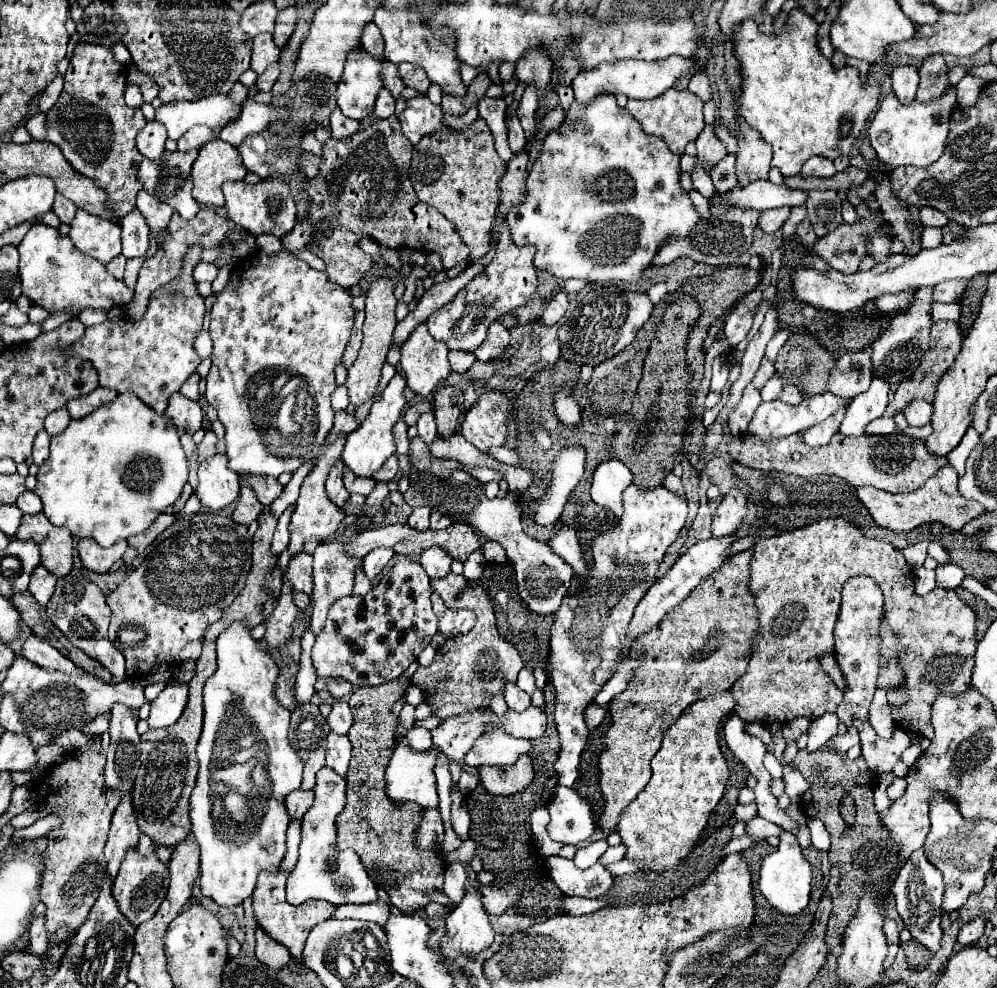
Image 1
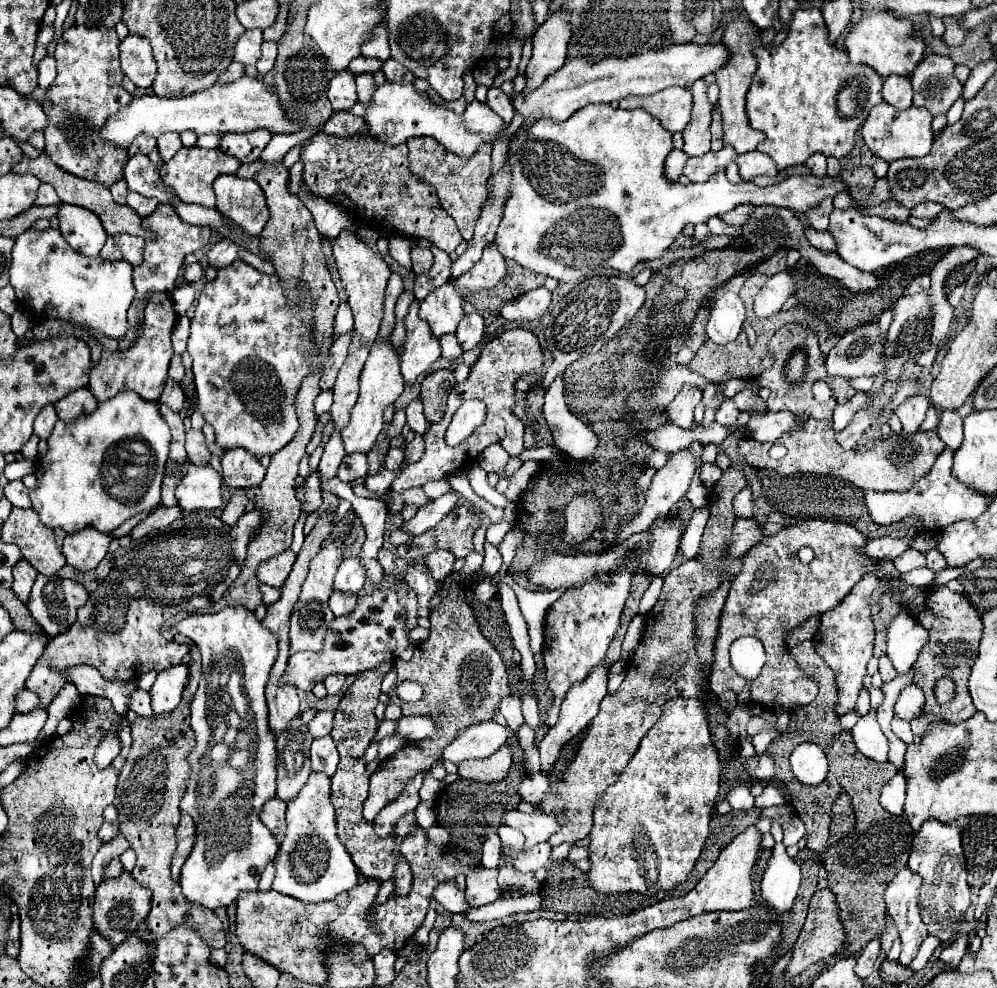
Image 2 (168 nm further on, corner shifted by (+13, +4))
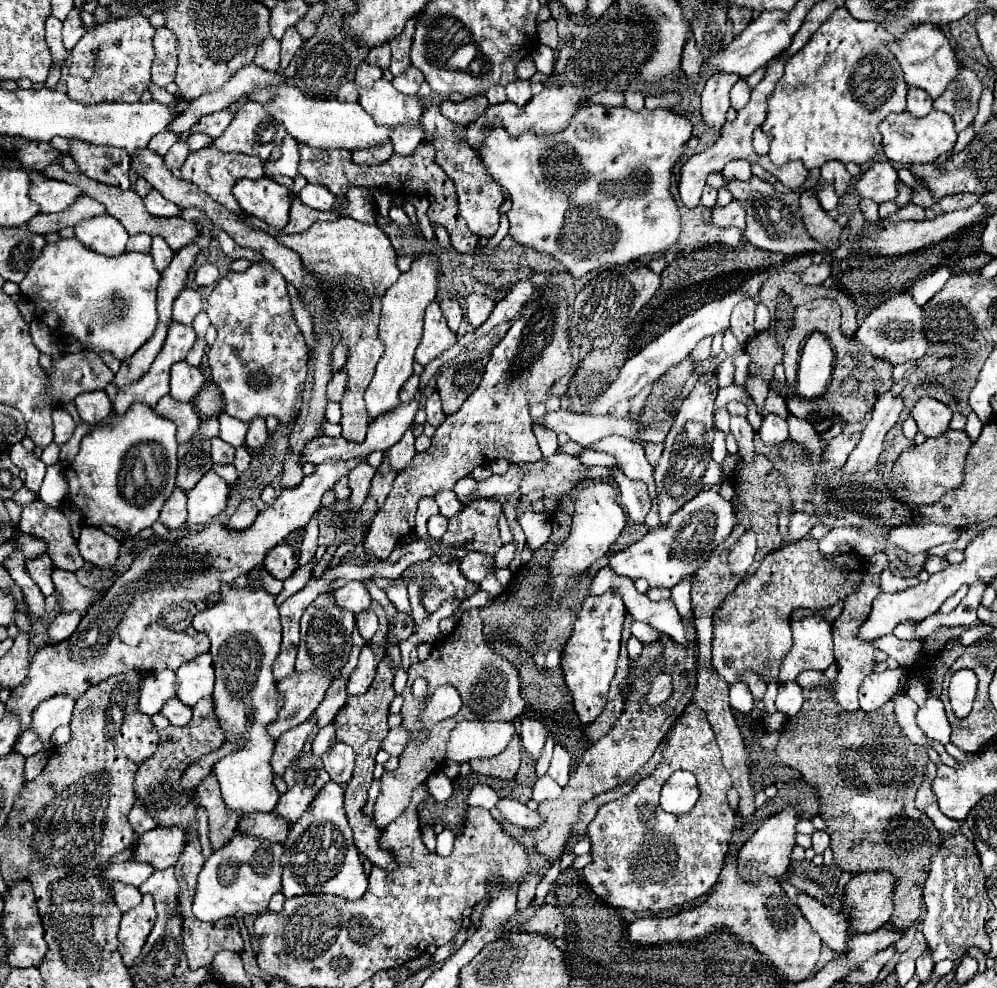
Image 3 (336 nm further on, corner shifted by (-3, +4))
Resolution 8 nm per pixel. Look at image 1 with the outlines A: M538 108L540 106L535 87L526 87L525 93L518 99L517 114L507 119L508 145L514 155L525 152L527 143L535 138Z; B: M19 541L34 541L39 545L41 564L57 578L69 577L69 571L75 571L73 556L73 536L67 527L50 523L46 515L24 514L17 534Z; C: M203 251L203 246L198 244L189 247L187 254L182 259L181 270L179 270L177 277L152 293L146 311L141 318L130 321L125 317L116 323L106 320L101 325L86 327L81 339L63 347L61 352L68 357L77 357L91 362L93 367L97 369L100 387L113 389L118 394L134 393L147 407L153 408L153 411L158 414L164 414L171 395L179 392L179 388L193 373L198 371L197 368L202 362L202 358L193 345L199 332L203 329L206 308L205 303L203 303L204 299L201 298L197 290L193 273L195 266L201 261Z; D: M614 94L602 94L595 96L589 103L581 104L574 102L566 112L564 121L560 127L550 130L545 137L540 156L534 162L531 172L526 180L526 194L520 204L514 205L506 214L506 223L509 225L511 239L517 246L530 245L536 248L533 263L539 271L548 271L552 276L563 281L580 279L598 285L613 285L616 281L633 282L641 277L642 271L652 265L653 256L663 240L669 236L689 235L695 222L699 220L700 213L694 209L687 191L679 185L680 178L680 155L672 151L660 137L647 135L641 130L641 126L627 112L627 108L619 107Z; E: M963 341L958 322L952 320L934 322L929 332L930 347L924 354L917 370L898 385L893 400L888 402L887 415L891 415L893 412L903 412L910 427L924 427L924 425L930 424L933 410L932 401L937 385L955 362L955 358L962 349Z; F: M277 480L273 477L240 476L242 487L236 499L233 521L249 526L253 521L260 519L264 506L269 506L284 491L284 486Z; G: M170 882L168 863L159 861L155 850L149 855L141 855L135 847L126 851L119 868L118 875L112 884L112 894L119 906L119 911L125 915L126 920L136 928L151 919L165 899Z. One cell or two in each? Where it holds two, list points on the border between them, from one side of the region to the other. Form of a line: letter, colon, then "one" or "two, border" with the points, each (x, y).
A: two, border (516, 115), (524, 135), (529, 140)
B: one
C: one
D: one
E: two, border (931, 403), (924, 399), (913, 398), (902, 411)
F: two, border (242, 486), (249, 486), (255, 493), (256, 499), (263, 506)
G: one

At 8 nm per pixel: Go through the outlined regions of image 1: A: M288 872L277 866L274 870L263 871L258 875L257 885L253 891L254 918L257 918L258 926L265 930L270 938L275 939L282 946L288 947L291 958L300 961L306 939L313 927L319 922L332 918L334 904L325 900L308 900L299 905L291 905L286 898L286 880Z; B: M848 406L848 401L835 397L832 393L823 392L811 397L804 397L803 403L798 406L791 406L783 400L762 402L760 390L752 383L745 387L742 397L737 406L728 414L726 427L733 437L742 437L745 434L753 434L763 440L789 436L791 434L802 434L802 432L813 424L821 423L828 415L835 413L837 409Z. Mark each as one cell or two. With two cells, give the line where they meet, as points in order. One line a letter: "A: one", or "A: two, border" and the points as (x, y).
A: one
B: two, border (761, 401), (747, 427), (748, 433)

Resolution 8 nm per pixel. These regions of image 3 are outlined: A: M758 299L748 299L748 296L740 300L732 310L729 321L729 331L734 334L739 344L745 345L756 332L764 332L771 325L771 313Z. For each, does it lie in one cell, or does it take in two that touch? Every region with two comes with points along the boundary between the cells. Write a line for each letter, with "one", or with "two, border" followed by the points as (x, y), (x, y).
A: two, border (758, 302), (755, 305), (753, 317), (753, 327), (757, 331)

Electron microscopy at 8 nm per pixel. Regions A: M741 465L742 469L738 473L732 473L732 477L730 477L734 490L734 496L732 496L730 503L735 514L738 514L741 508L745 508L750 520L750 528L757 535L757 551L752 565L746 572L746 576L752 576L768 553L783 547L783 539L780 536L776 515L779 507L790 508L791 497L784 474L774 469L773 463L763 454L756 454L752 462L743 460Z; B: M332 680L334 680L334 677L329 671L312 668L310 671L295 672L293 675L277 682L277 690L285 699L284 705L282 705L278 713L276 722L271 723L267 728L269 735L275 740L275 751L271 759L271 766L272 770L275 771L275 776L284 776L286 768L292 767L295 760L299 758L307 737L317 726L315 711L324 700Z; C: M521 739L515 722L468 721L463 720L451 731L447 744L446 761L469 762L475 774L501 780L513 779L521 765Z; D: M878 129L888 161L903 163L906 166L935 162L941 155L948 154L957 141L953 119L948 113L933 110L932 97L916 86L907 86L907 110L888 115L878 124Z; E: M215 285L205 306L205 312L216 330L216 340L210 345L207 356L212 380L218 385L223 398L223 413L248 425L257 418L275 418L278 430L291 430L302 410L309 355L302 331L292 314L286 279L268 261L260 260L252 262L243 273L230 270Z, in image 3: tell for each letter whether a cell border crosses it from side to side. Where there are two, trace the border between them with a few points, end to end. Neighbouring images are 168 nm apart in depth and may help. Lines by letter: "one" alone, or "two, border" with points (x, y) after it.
A: one
B: two, border (314, 714), (310, 714), (297, 725), (291, 726), (275, 740)
C: two, border (516, 734), (509, 740), (505, 748), (495, 756), (471, 758), (468, 761)
D: two, border (907, 109), (915, 116), (923, 116), (930, 110), (933, 110)
E: one

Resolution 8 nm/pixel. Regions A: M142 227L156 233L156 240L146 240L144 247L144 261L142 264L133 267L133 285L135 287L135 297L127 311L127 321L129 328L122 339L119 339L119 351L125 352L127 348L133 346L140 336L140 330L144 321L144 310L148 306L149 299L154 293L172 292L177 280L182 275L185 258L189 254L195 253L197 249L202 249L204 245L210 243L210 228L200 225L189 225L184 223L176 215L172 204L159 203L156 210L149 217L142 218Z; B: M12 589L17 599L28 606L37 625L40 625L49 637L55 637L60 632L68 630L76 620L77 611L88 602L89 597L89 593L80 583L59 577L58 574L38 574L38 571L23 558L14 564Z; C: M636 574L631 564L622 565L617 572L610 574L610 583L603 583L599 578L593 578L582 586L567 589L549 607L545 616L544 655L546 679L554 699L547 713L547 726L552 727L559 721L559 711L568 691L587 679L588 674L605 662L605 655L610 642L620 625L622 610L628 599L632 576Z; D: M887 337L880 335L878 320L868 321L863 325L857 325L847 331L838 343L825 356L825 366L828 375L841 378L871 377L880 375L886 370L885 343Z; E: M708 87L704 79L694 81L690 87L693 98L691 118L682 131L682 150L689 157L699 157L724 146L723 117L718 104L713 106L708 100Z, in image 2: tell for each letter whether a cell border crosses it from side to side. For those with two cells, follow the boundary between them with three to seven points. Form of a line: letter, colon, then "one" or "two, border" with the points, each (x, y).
A: one
B: two, border (38, 574), (34, 579), (26, 604)
C: one
D: one
E: two, border (713, 106), (710, 114), (711, 149)

